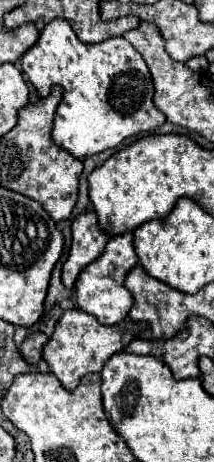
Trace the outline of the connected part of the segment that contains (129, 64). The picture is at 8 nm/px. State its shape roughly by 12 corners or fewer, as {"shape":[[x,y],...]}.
{"shape":[[54,19],[20,65],[64,89],[50,135],[78,159],[152,131],[152,75],[122,37]]}

